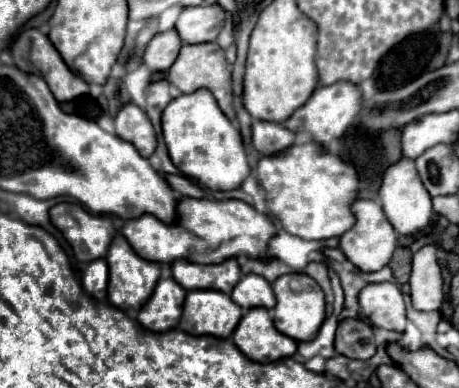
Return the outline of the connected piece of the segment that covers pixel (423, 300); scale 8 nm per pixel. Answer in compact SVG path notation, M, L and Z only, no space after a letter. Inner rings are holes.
M429 244L413 256L409 280L415 310L439 310L443 304L443 276L437 264L437 246Z

